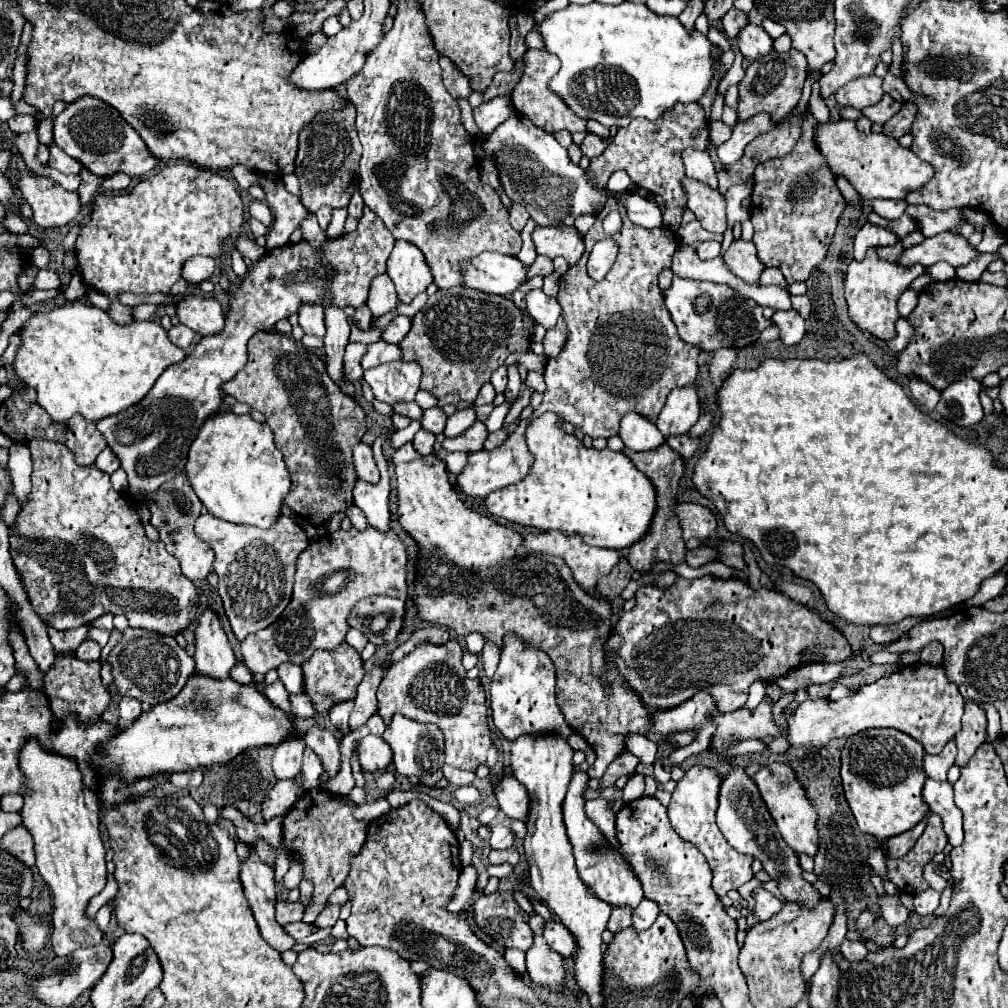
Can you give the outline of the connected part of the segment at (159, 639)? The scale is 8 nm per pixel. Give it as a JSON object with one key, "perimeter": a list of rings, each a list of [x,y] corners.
{"perimeter":[[[132,627],[122,633],[120,643],[110,651],[108,663],[112,667],[116,691],[122,697],[128,695],[150,705],[170,701],[170,697],[178,695],[184,689],[188,677],[194,673],[194,659],[186,655],[186,651],[176,643],[174,637]]]}

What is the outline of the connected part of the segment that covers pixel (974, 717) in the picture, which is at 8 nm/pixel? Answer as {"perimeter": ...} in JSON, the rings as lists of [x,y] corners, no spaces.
{"perimeter":[[[972,701],[966,703],[962,717],[962,731],[956,735],[954,741],[958,745],[956,765],[966,767],[966,761],[970,761],[976,749],[986,741],[986,715],[978,703]]]}

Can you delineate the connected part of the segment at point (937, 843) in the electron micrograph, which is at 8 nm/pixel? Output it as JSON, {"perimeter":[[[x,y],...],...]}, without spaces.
{"perimeter":[[[936,813],[928,815],[928,825],[916,845],[900,859],[886,859],[890,881],[904,893],[916,895],[930,885],[922,877],[924,865],[944,849],[946,833],[942,833],[942,819]]]}

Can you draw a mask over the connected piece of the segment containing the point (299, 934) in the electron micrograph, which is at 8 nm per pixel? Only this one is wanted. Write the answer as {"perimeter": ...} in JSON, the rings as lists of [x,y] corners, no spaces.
{"perimeter":[[[300,921],[300,923],[292,923],[292,925],[286,925],[284,929],[298,941],[298,939],[302,939],[302,937],[308,937],[310,933],[314,933],[314,927],[316,925],[308,925],[308,923],[304,923],[304,921]]]}

